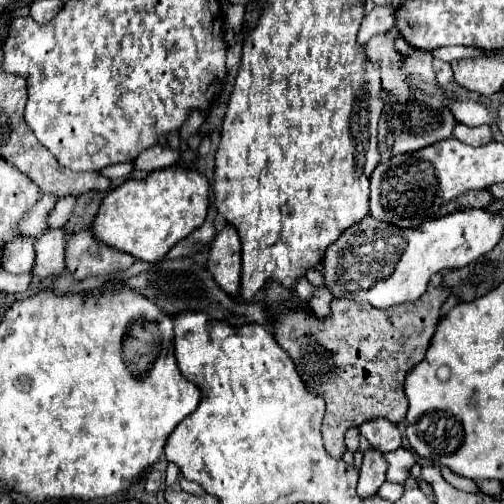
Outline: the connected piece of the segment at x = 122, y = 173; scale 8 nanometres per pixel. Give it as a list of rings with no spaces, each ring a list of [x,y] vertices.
[[[127,161],[127,165],[109,165],[101,173],[109,179],[117,179],[117,177],[127,177],[131,171],[133,171],[133,161]]]

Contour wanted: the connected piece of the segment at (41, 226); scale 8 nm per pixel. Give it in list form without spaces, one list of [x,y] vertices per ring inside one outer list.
[[[43,195],[35,207],[31,207],[25,217],[19,221],[17,225],[17,231],[21,231],[23,235],[29,235],[29,237],[37,237],[41,235],[43,231],[47,231],[47,215],[49,211],[55,207],[55,199],[51,199],[51,195]]]

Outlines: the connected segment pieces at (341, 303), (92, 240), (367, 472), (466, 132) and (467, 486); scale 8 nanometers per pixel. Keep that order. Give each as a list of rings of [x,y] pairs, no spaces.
[[[433,275],[427,291],[415,301],[415,303],[405,303],[399,307],[391,309],[375,309],[369,303],[359,303],[353,299],[333,299],[331,303],[331,317],[321,319],[313,315],[311,311],[301,311],[301,309],[291,309],[289,299],[291,291],[285,289],[283,285],[269,285],[265,291],[259,291],[255,301],[265,301],[269,311],[275,315],[275,339],[281,345],[281,349],[297,363],[297,371],[303,375],[303,381],[323,395],[327,409],[325,409],[325,447],[329,455],[335,455],[341,459],[345,451],[345,441],[343,435],[349,427],[357,427],[363,421],[369,421],[371,417],[383,417],[389,419],[391,423],[399,423],[407,415],[409,401],[403,391],[405,375],[419,365],[425,359],[429,341],[437,329],[439,321],[439,309],[443,301],[449,297],[449,291],[441,287],[441,275]]]
[[[91,227],[73,233],[65,245],[67,271],[77,279],[83,279],[87,275],[107,277],[113,271],[129,269],[133,265],[133,261],[135,261],[135,257],[131,257],[129,253],[101,243],[93,235]]]
[[[369,449],[363,453],[363,465],[361,465],[361,475],[359,475],[359,485],[357,491],[359,495],[375,495],[377,489],[385,481],[385,471],[387,471],[387,461],[385,455],[379,449]]]
[[[459,123],[459,125],[455,125],[453,135],[455,135],[459,141],[463,141],[463,143],[467,143],[467,145],[473,145],[473,147],[485,145],[485,143],[489,143],[489,141],[493,139],[489,125],[467,127],[467,125],[461,125],[461,123]]]
[[[439,467],[439,469],[441,469],[443,479],[445,479],[447,483],[451,483],[453,487],[457,487],[457,489],[461,489],[461,491],[467,491],[467,493],[479,493],[479,487],[477,487],[473,481],[469,481],[469,479],[465,479],[465,477],[461,477],[461,475],[451,473],[451,469],[447,469],[447,467]]]

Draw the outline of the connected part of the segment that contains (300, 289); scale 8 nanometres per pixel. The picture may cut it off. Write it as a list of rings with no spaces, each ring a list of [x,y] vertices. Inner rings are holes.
[[[301,277],[301,279],[297,281],[295,291],[297,291],[297,295],[299,295],[301,299],[311,299],[311,297],[315,295],[315,287],[313,287],[305,277]]]

